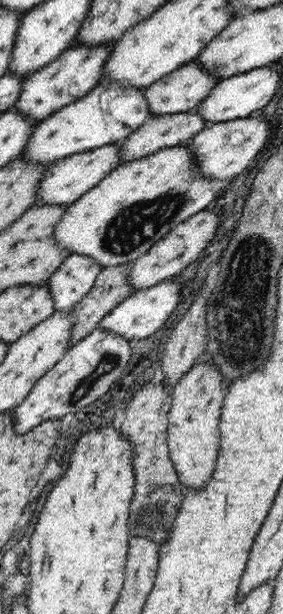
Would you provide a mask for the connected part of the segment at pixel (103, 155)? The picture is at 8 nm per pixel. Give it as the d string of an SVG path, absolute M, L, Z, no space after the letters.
M119 142L105 144L93 150L77 153L51 163L45 172L45 178L39 184L40 201L36 204L63 204L71 205L85 192L95 188L108 174L111 174L122 163L121 147Z

